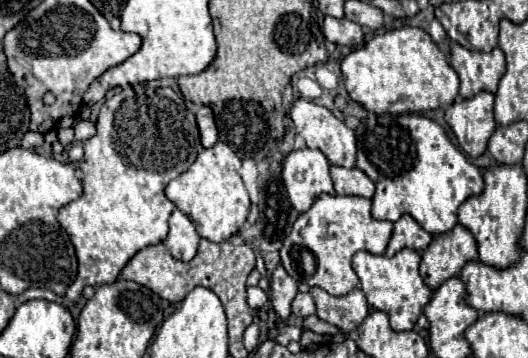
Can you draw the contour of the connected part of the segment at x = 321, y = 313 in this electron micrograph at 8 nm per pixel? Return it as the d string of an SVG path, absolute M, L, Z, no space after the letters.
M316 286L310 290L310 294L314 296L318 318L338 326L344 334L352 334L370 312L362 288L354 288L344 296L332 296Z

